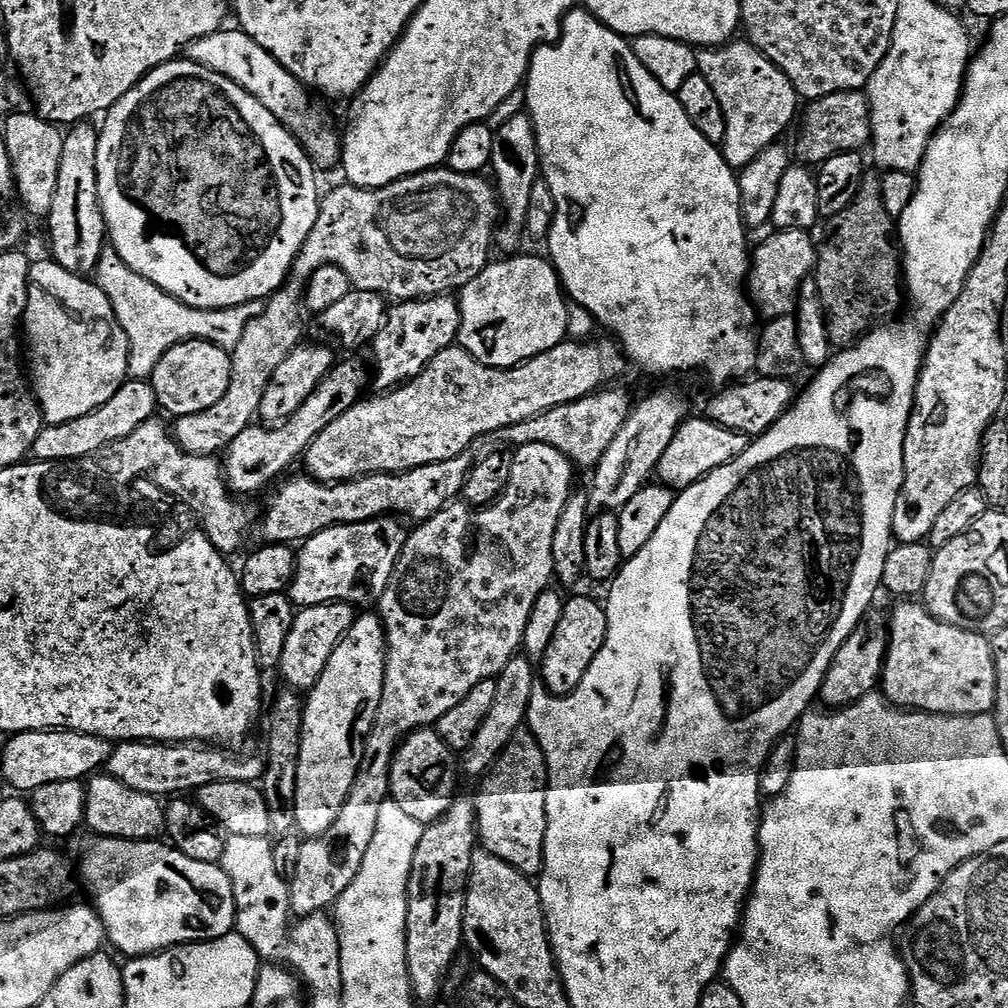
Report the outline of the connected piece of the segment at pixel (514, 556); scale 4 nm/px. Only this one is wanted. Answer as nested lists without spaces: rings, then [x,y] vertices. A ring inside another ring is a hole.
[[[531,444],[515,449],[512,458],[512,469],[510,470],[510,482],[504,487],[504,493],[497,498],[495,504],[491,506],[480,506],[473,510],[467,503],[453,502],[444,508],[434,518],[417,523],[416,529],[408,532],[408,541],[404,543],[402,554],[396,563],[394,574],[378,601],[378,615],[380,621],[384,623],[384,633],[388,639],[388,653],[386,654],[386,674],[384,675],[384,689],[382,690],[382,702],[378,706],[378,714],[374,718],[374,726],[368,735],[368,741],[362,754],[362,762],[358,770],[358,778],[354,778],[354,786],[350,790],[350,798],[346,798],[346,806],[342,806],[342,814],[338,814],[338,822],[330,826],[330,830],[319,838],[308,838],[303,841],[304,845],[300,849],[295,849],[295,865],[293,876],[288,885],[291,906],[291,915],[296,918],[307,917],[316,913],[323,913],[335,905],[336,900],[358,878],[358,870],[362,870],[362,858],[366,858],[366,850],[370,850],[370,841],[374,838],[374,830],[378,826],[378,814],[382,810],[382,802],[390,798],[390,770],[396,757],[396,750],[404,743],[411,732],[419,732],[421,728],[432,728],[444,717],[447,712],[454,710],[478,682],[495,680],[501,670],[514,658],[523,645],[523,636],[526,634],[526,624],[530,619],[530,612],[534,608],[534,602],[543,592],[550,588],[554,577],[554,530],[558,530],[558,518],[562,518],[562,510],[566,510],[566,502],[572,497],[574,485],[572,485],[572,471],[574,465],[571,460],[567,460],[554,446],[542,446],[541,444]]]

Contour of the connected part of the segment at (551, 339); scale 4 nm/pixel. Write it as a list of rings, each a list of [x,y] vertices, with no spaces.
[[[512,254],[507,258],[500,258],[504,260],[493,259],[469,284],[464,285],[458,292],[458,299],[460,301],[459,347],[466,349],[470,355],[478,358],[478,362],[482,362],[491,368],[517,368],[520,364],[527,362],[527,360],[533,360],[538,354],[546,354],[546,350],[554,350],[554,346],[565,343],[566,337],[568,336],[568,309],[570,304],[566,299],[566,293],[561,285],[560,275],[557,274],[551,259],[545,258],[543,255],[541,255],[542,257],[520,255]]]

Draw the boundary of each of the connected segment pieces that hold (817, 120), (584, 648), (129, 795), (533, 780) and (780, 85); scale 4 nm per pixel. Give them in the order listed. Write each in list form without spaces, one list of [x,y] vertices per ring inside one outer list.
[[[863,91],[826,94],[826,98],[813,100],[805,108],[808,109],[805,112],[803,109],[798,120],[800,137],[796,140],[796,148],[794,144],[794,152],[801,165],[819,166],[826,162],[826,158],[834,158],[834,154],[839,152],[860,152],[869,147],[872,123],[868,97]]]
[[[572,596],[564,600],[562,618],[558,628],[545,650],[545,656],[538,665],[538,676],[553,697],[569,696],[586,678],[590,662],[598,658],[598,650],[606,642],[608,633],[608,609],[603,603],[591,600],[588,596]]]
[[[96,774],[87,781],[84,823],[87,831],[92,831],[96,836],[123,840],[160,840],[165,835],[164,810],[161,797],[142,794],[142,790],[130,790],[130,786],[122,786],[122,782],[113,776]]]
[[[522,730],[510,738],[506,750],[496,760],[492,771],[479,781],[480,793],[475,793],[476,830],[483,851],[508,862],[524,876],[539,877],[544,868],[546,842],[546,789],[548,767],[538,746],[536,735]]]
[[[736,38],[727,44],[700,48],[696,53],[696,71],[706,78],[709,86],[714,86],[722,114],[726,114],[722,151],[725,162],[734,170],[750,166],[762,150],[777,143],[791,124],[793,127],[798,116],[798,97],[790,78],[747,39]]]

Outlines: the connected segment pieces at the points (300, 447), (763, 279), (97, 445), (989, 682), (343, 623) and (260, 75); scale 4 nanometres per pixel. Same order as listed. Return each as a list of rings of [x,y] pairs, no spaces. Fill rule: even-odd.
[[[344,360],[333,364],[332,369],[314,386],[314,394],[294,410],[292,417],[285,424],[275,426],[253,426],[242,430],[234,442],[223,453],[222,467],[224,478],[228,481],[228,491],[240,498],[252,496],[272,484],[292,463],[299,461],[308,447],[330,426],[330,422],[342,418],[346,410],[359,404],[365,395],[364,387],[369,387],[370,372],[360,360]],[[364,392],[364,393],[363,393]],[[260,427],[260,428],[259,428]]]
[[[776,230],[750,252],[750,271],[746,281],[746,292],[757,313],[765,321],[779,316],[790,316],[797,311],[800,287],[816,272],[818,255],[817,241],[811,240],[808,232]]]
[[[127,379],[124,385],[98,410],[90,414],[82,414],[82,418],[74,418],[70,422],[61,424],[50,424],[45,426],[38,434],[30,453],[33,461],[54,462],[63,464],[65,462],[83,462],[87,456],[93,456],[98,450],[134,434],[138,426],[142,426],[148,420],[157,415],[158,405],[156,392],[152,389],[148,380]]]
[[[900,602],[893,612],[890,612],[890,639],[888,653],[884,659],[884,673],[880,675],[880,688],[882,695],[893,708],[910,712],[927,712],[929,716],[987,716],[996,706],[996,667],[992,645],[987,635],[978,632],[967,632],[958,626],[950,626],[938,618],[931,616],[920,602]]]
[[[337,600],[299,609],[286,638],[286,647],[282,649],[278,675],[284,679],[283,683],[297,690],[311,690],[318,678],[322,678],[322,670],[326,670],[326,662],[330,662],[330,654],[334,654],[338,642],[342,642],[350,626],[354,626],[357,615],[357,609],[353,605]]]
[[[221,30],[206,38],[198,38],[186,50],[187,59],[198,66],[206,66],[206,70],[214,70],[214,74],[230,78],[242,86],[246,94],[254,94],[254,98],[258,98],[258,102],[262,102],[262,106],[266,106],[266,110],[270,110],[270,114],[274,114],[274,118],[278,118],[278,122],[282,122],[282,126],[295,136],[317,169],[335,169],[340,162],[342,136],[308,105],[309,89],[301,80],[294,78],[294,74],[290,74],[274,54],[262,50],[254,38],[239,30],[228,31]]]

